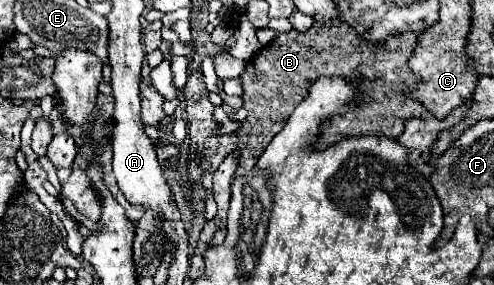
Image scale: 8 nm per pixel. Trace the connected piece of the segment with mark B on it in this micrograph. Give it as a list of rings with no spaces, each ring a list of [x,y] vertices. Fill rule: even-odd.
[[[313,23],[313,27],[305,35],[297,35],[295,31],[279,33],[269,45],[257,51],[247,63],[245,71],[239,75],[243,87],[243,107],[247,109],[247,119],[241,127],[227,135],[217,135],[217,123],[213,121],[213,105],[209,101],[209,91],[203,83],[201,71],[189,71],[187,85],[183,89],[185,99],[185,117],[189,129],[189,155],[187,155],[187,173],[183,179],[187,181],[185,197],[191,201],[193,215],[201,215],[205,211],[205,187],[201,183],[201,175],[205,171],[215,171],[217,165],[233,151],[239,149],[237,173],[235,177],[249,171],[255,161],[263,155],[271,137],[281,131],[287,123],[293,109],[307,97],[309,87],[319,77],[343,77],[345,81],[359,83],[359,99],[357,105],[341,115],[333,115],[321,127],[319,139],[313,149],[323,149],[345,139],[345,137],[361,137],[361,135],[383,135],[389,139],[397,139],[403,131],[403,125],[409,117],[419,117],[425,107],[413,99],[405,99],[401,93],[417,83],[415,75],[409,75],[407,61],[413,53],[413,45],[417,45],[419,33],[401,33],[391,37],[385,47],[375,47],[365,43],[347,23],[341,25],[321,25]],[[361,75],[365,81],[361,81]],[[271,129],[271,131],[265,131]]]

